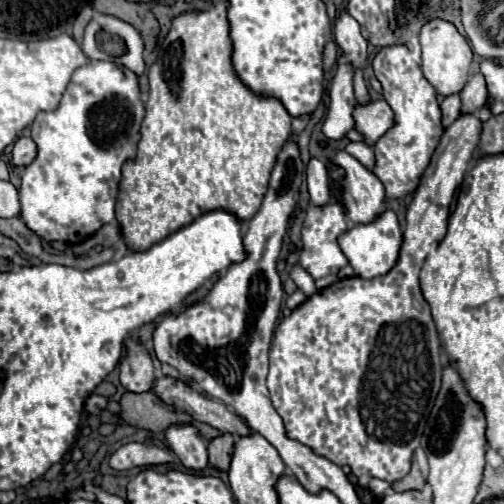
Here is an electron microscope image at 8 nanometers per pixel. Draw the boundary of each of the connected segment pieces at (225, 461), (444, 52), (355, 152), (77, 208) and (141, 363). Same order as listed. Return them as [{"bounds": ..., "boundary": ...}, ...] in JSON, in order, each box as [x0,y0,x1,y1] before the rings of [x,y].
[{"bounds":[208,434,234,472],"boundary":[[[224,434],[220,438],[214,438],[208,444],[208,458],[210,458],[210,466],[222,472],[228,472],[230,468],[230,456],[234,454],[234,436],[232,434]]]},{"bounds":[420,20,472,96],"boundary":[[[432,20],[424,24],[420,32],[420,44],[422,44],[422,72],[426,80],[436,88],[436,92],[440,96],[452,96],[462,92],[472,64],[472,50],[468,40],[458,34],[454,24],[444,20]]]},{"bounds":[346,142,376,168],"boundary":[[[350,142],[348,146],[346,146],[346,150],[358,160],[358,162],[362,162],[366,168],[374,168],[374,164],[376,164],[376,160],[374,160],[374,152],[372,152],[372,148],[370,146],[366,146],[366,144],[362,144],[362,142]]]},{"bounds":[20,62,144,244],"boundary":[[[88,62],[84,66],[80,66],[74,74],[72,74],[72,80],[58,104],[56,110],[52,112],[40,112],[32,124],[32,140],[36,142],[38,146],[38,156],[36,160],[26,166],[24,174],[22,174],[22,186],[20,186],[20,206],[22,206],[22,212],[20,212],[20,218],[26,222],[26,226],[36,234],[40,236],[42,240],[60,240],[60,242],[66,242],[66,244],[80,244],[84,240],[88,240],[96,230],[100,230],[104,224],[110,224],[114,220],[114,204],[116,204],[116,194],[118,194],[118,184],[120,184],[120,172],[122,172],[122,166],[128,158],[134,158],[136,154],[136,142],[140,140],[140,122],[144,118],[144,106],[142,106],[142,100],[140,100],[140,88],[138,88],[138,76],[134,72],[130,72],[128,68],[124,66],[118,66],[114,62]]]},{"bounds":[120,338,156,392],"boundary":[[[136,338],[128,340],[128,356],[120,366],[120,382],[126,392],[150,392],[156,384],[152,358]]]}]

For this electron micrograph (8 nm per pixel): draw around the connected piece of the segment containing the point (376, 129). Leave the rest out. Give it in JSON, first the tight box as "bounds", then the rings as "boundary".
{"bounds":[354,100,394,142],"boundary":[[[386,100],[370,102],[368,106],[354,108],[356,130],[366,138],[378,142],[392,126],[394,126],[394,112],[386,104]]]}

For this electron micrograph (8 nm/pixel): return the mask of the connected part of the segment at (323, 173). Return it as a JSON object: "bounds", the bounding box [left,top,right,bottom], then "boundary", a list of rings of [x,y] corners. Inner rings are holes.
{"bounds":[306,158,330,204],"boundary":[[[310,158],[308,168],[306,168],[306,178],[308,178],[308,192],[310,192],[310,202],[312,204],[326,204],[330,198],[330,184],[328,184],[328,170],[326,164],[318,158]]]}

